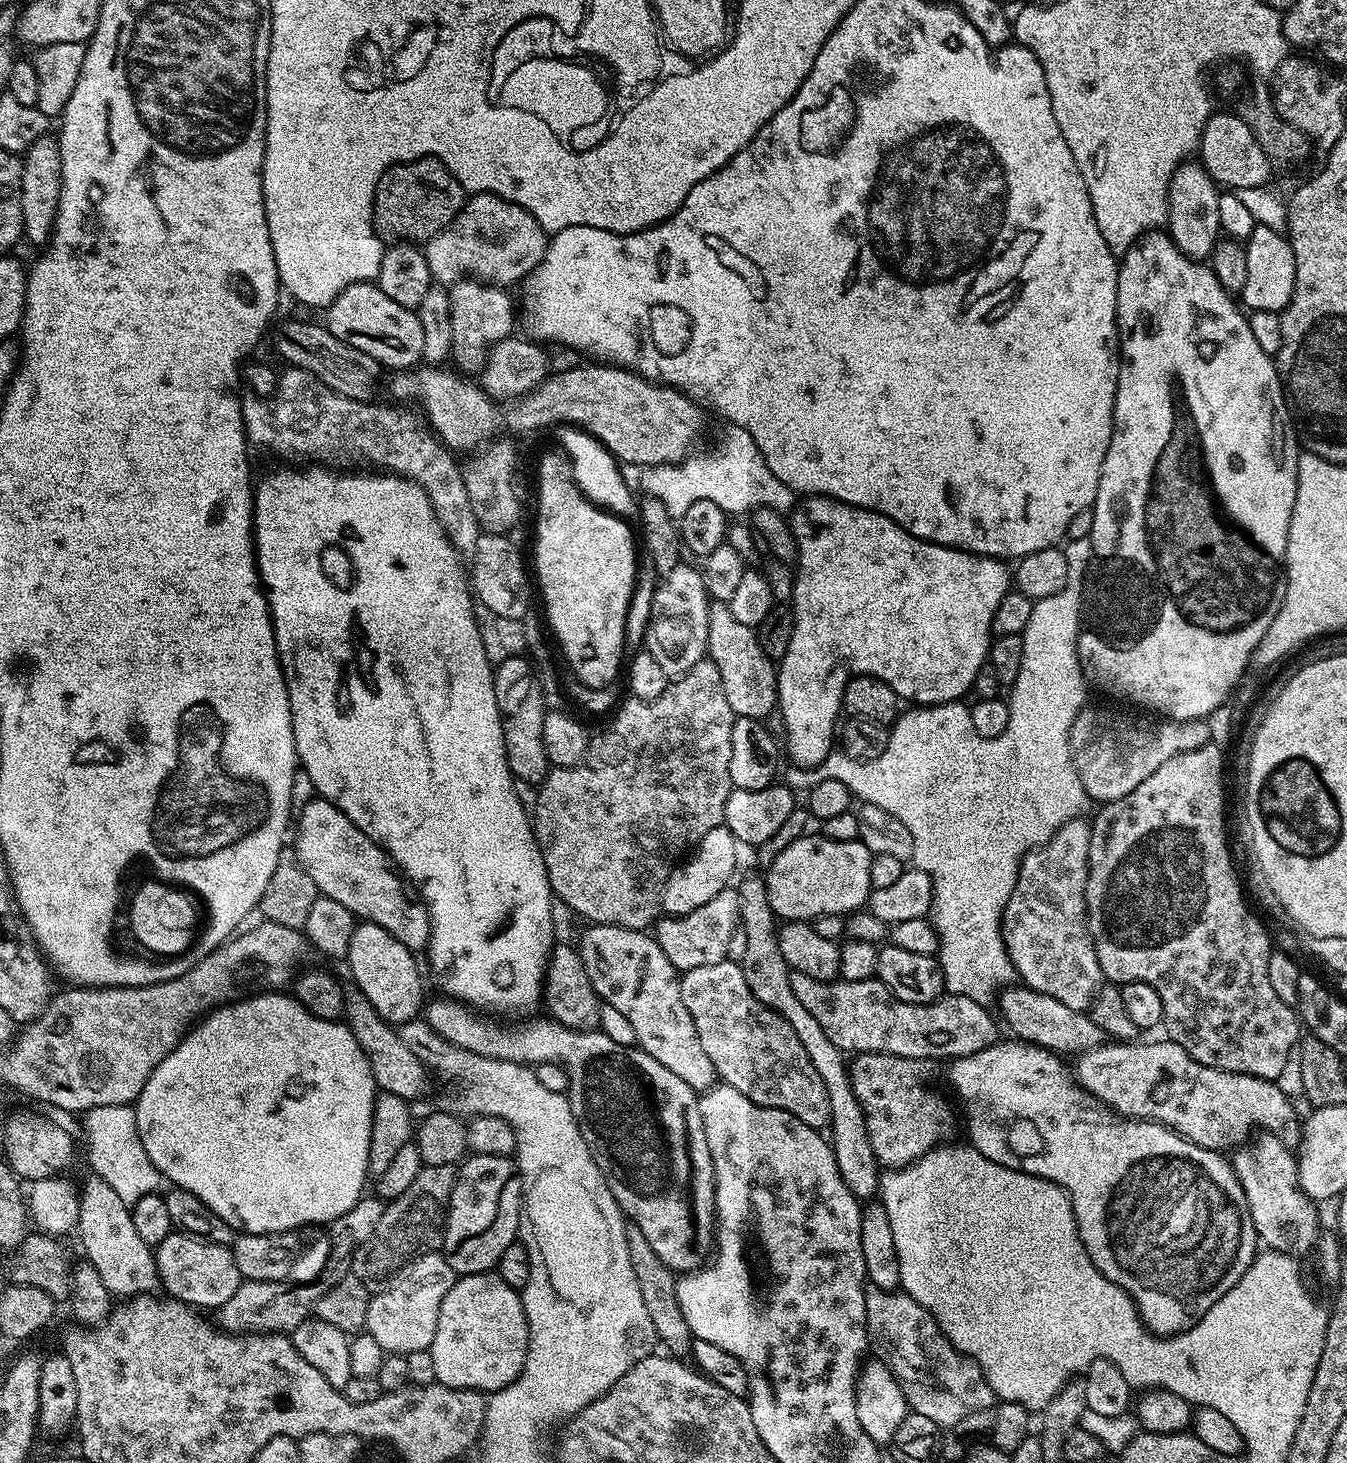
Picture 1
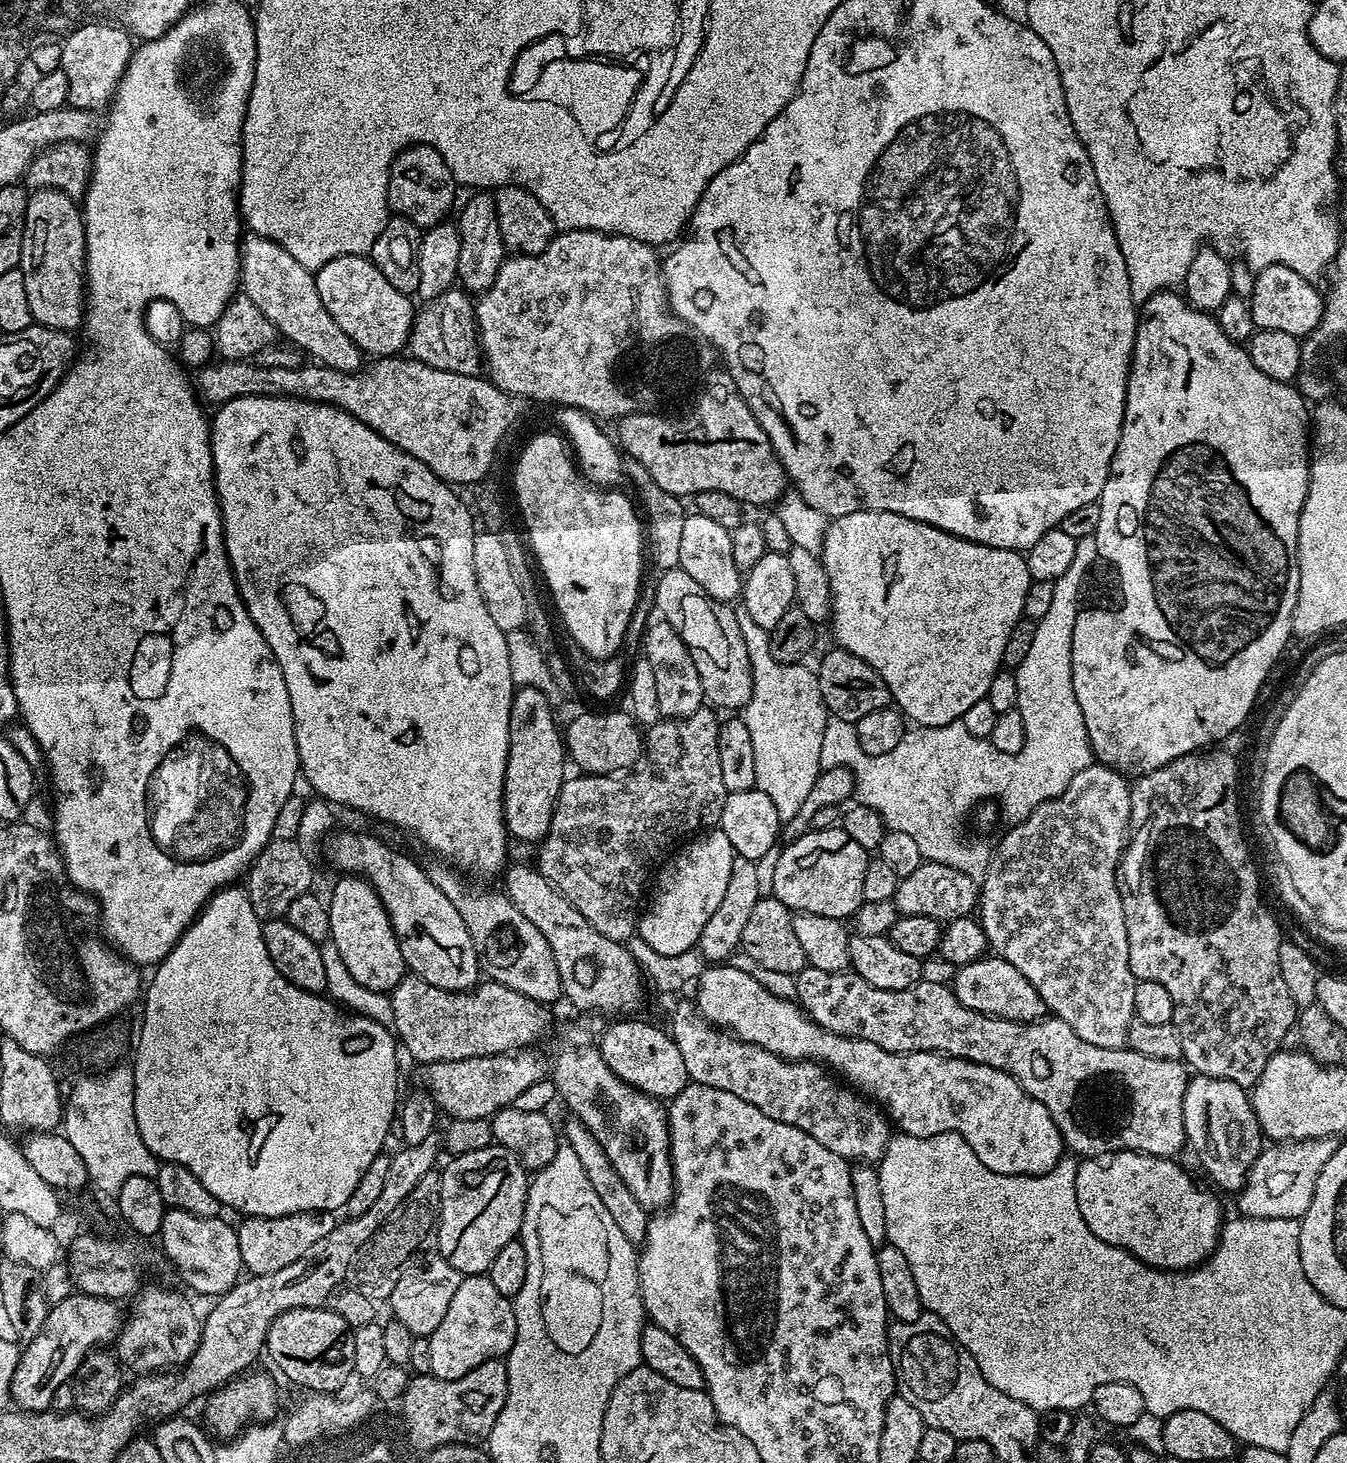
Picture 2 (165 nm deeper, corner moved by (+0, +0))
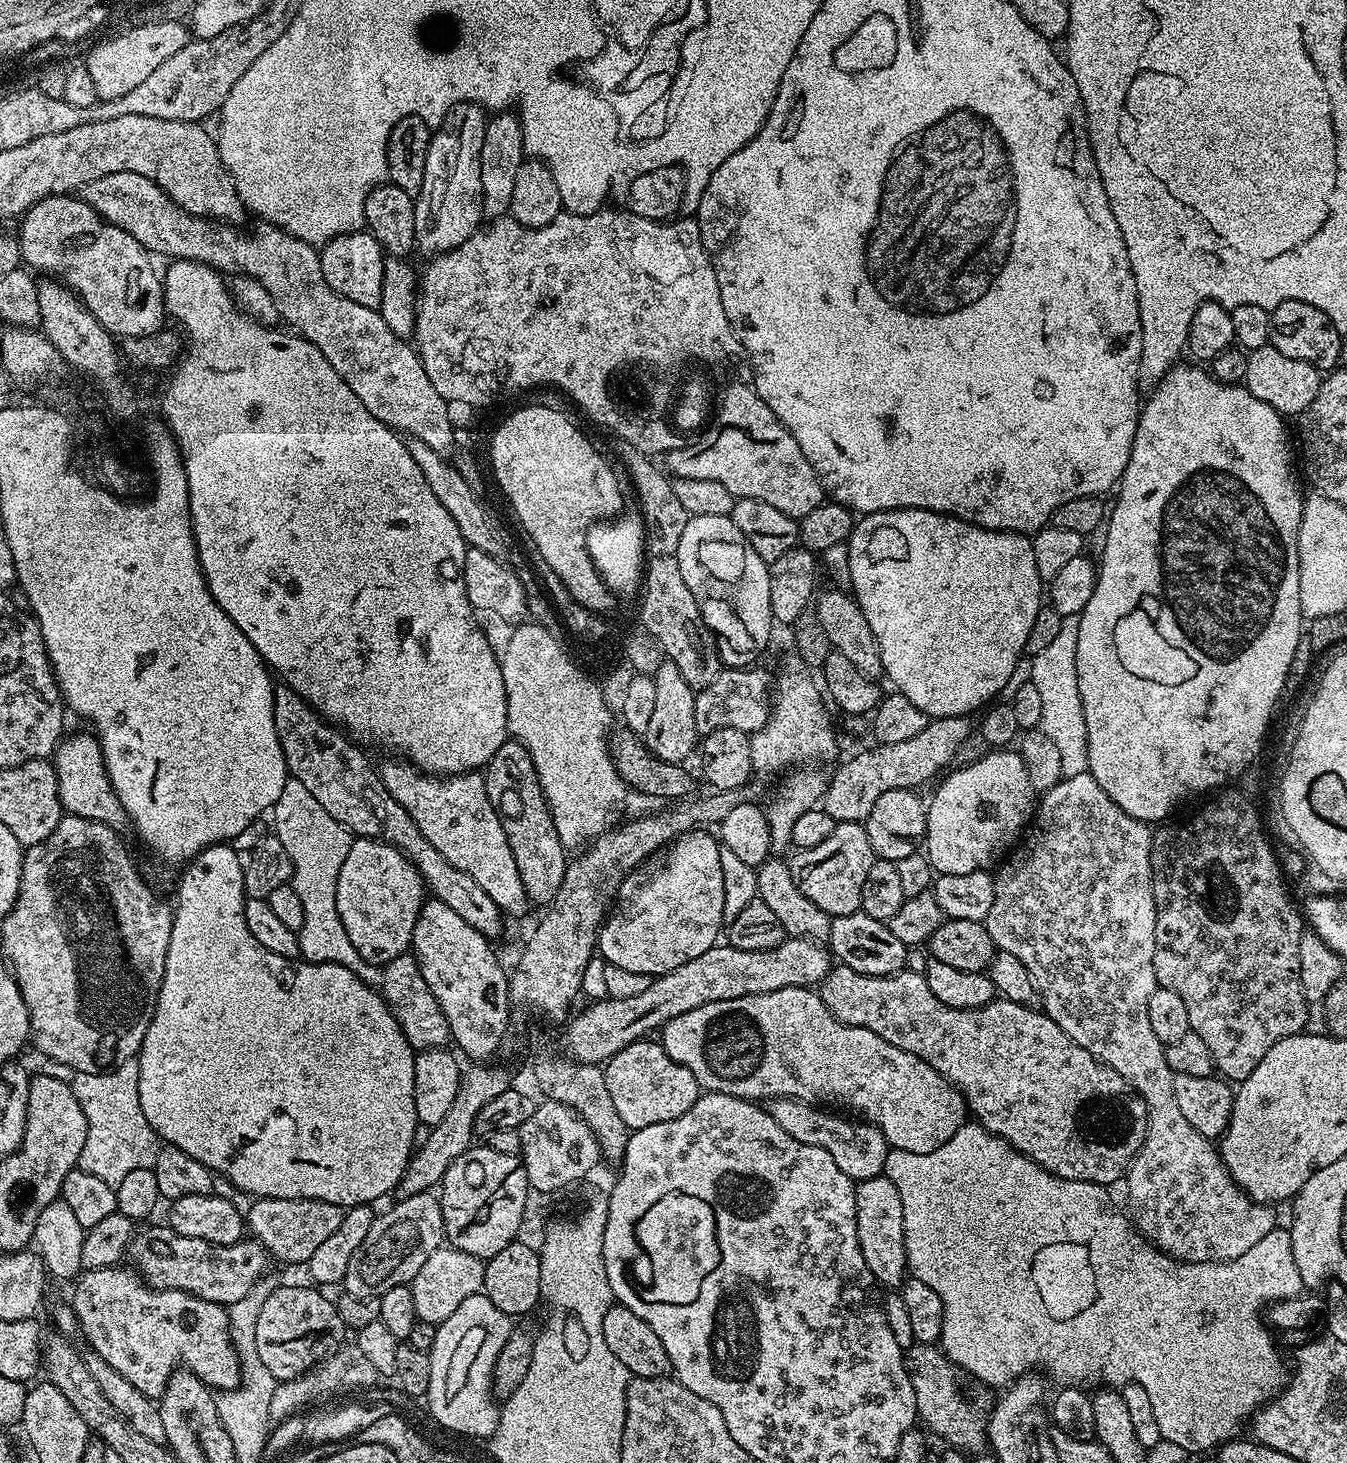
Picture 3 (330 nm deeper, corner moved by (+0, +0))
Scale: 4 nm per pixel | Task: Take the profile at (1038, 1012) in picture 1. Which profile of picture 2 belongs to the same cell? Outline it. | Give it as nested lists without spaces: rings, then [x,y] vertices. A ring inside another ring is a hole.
[[[985,954],[974,962],[959,965],[956,975],[950,981],[950,987],[958,1002],[962,1002],[962,1006],[978,1010],[987,1016],[1023,1024],[1033,1024],[1046,1016],[1042,998],[1038,990],[1030,986],[1030,978],[1026,978],[1022,970],[1010,966],[1010,962],[995,954]]]

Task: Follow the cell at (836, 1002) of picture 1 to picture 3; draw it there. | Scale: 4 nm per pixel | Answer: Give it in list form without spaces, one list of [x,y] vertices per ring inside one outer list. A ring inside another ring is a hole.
[[[837,963],[831,971],[826,974],[826,978],[818,985],[818,991],[822,1002],[830,1010],[830,1014],[836,1020],[842,1021],[843,1024],[849,1024],[855,1028],[865,1028],[878,1038],[886,1038],[890,1046],[898,1046],[898,1050],[906,1050],[922,1062],[934,1066],[942,1078],[946,1078],[954,1087],[964,1096],[965,1103],[973,1109],[980,1108],[974,1112],[975,1123],[983,1126],[987,1132],[993,1132],[995,1136],[1000,1136],[1015,1152],[1021,1152],[1026,1158],[1030,1158],[1035,1164],[1041,1164],[1048,1172],[1054,1173],[1055,1176],[1066,1178],[1067,1180],[1085,1180],[1095,1184],[1112,1186],[1115,1180],[1123,1181],[1125,1179],[1128,1167],[1132,1164],[1132,1159],[1138,1154],[1138,1150],[1144,1141],[1146,1132],[1146,1104],[1136,1093],[1136,1089],[1122,1078],[1110,1066],[1106,1066],[1101,1060],[1096,1060],[1094,1054],[1090,1054],[1078,1042],[1071,1040],[1058,1025],[1045,1016],[1043,1011],[1026,1004],[1015,1004],[1003,998],[991,1000],[984,1008],[948,1008],[938,998],[934,998],[934,993],[930,991],[930,986],[926,982],[923,972],[909,972],[907,970],[896,972],[893,976],[871,976],[870,974],[858,974],[858,970],[850,970],[850,966]]]

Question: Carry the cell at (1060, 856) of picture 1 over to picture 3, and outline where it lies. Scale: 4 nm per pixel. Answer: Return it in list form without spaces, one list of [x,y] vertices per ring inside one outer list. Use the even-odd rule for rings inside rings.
[[[1091,772],[1064,776],[1049,792],[1039,797],[1030,831],[1011,849],[1007,859],[995,869],[994,906],[990,906],[990,914],[982,923],[988,929],[992,943],[999,951],[1014,954],[1014,958],[1018,958],[1018,962],[1026,966],[1026,970],[1036,983],[1037,992],[1040,993],[1040,1004],[1044,1015],[1051,1018],[1071,1040],[1078,1042],[1078,1046],[1094,1054],[1096,1060],[1101,1060],[1106,1066],[1122,1074],[1122,1078],[1130,1082],[1130,1086],[1136,1089],[1136,1093],[1145,1102],[1148,1117],[1144,1141],[1126,1173],[1128,1200],[1132,1203],[1130,1216],[1134,1221],[1136,1231],[1149,1244],[1159,1248],[1166,1255],[1174,1257],[1175,1260],[1193,1264],[1207,1260],[1233,1260],[1242,1258],[1242,1254],[1246,1254],[1250,1246],[1258,1246],[1258,1242],[1262,1242],[1262,1238],[1266,1238],[1266,1234],[1270,1234],[1272,1229],[1277,1227],[1278,1220],[1271,1212],[1273,1209],[1269,1205],[1257,1204],[1232,1181],[1232,1176],[1222,1162],[1217,1145],[1209,1137],[1198,1134],[1198,1130],[1194,1130],[1194,1126],[1186,1122],[1174,1098],[1172,1082],[1174,1073],[1164,1057],[1165,1045],[1158,1042],[1153,1028],[1150,1027],[1150,1017],[1146,1014],[1146,1002],[1150,1002],[1150,994],[1154,994],[1154,990],[1158,987],[1152,961],[1156,949],[1156,903],[1152,889],[1152,833],[1153,829],[1145,821],[1130,818],[1130,814],[1126,814],[1126,810],[1122,810],[1122,806],[1118,806],[1118,802],[1114,802],[1114,798],[1110,798],[1110,794],[1102,790],[1102,786],[1098,786]]]

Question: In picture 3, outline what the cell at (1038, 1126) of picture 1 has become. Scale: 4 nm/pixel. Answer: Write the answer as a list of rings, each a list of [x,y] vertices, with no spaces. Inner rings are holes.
[[[783,988],[766,994],[710,1002],[706,1006],[698,1006],[698,1010],[686,1010],[686,1014],[678,1014],[678,1018],[670,1018],[670,1022],[662,1029],[662,1035],[664,1035],[662,1043],[666,1054],[673,1059],[673,1062],[680,1063],[690,1070],[704,1092],[730,1094],[753,1102],[763,1101],[764,1095],[768,1095],[768,1098],[795,1098],[817,1106],[823,1105],[825,1103],[823,1100],[833,1100],[834,1103],[845,1104],[848,1108],[860,1108],[861,1114],[864,1115],[861,1117],[867,1123],[876,1125],[876,1129],[886,1138],[889,1149],[906,1150],[910,1154],[930,1154],[930,1150],[938,1150],[938,1146],[942,1146],[950,1138],[954,1138],[956,1131],[966,1122],[967,1116],[964,1115],[967,1112],[969,1115],[970,1112],[963,1094],[950,1081],[942,1078],[942,1074],[938,1074],[938,1070],[934,1070],[934,1066],[922,1062],[922,1058],[918,1058],[906,1050],[898,1050],[898,1046],[890,1046],[890,1042],[886,1042],[886,1038],[878,1038],[878,1034],[874,1034],[870,1030],[855,1028],[836,1020],[822,1002],[819,991],[812,988]]]

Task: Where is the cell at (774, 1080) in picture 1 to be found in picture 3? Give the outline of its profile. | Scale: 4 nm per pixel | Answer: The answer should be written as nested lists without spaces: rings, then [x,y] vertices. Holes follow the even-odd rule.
[[[776,1098],[767,1105],[767,1112],[790,1134],[790,1138],[798,1138],[798,1142],[806,1142],[806,1146],[822,1146],[838,1162],[842,1174],[846,1174],[853,1182],[869,1180],[881,1175],[884,1163],[890,1151],[886,1138],[876,1129],[875,1124],[859,1122],[851,1124],[844,1116],[835,1116],[832,1112],[823,1112],[823,1107],[807,1104],[795,1098]]]

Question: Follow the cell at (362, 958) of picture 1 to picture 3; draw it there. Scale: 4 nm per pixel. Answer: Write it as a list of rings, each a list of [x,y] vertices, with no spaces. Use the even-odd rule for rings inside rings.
[[[353,839],[350,854],[346,854],[342,870],[338,870],[336,905],[338,918],[342,918],[342,926],[346,928],[350,942],[354,942],[354,950],[358,950],[360,959],[365,965],[383,966],[409,951],[416,919],[420,916],[425,899],[426,885],[420,871],[399,850],[384,844],[381,840]]]

